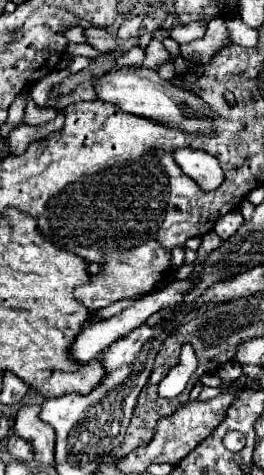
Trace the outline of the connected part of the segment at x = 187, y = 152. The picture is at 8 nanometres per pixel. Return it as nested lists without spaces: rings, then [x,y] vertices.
[[[178,149],[174,159],[182,167],[182,171],[200,185],[200,189],[212,191],[220,187],[224,173],[220,169],[220,163],[212,155],[194,149]]]

